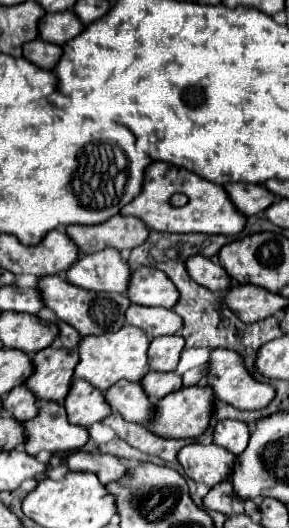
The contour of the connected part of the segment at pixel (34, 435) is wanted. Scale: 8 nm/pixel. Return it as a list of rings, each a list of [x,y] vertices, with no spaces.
[[[39,402],[39,414],[35,420],[27,420],[27,444],[25,450],[31,456],[37,456],[41,450],[47,452],[77,452],[81,450],[87,440],[87,428],[73,426],[67,420],[67,412],[59,402]]]

